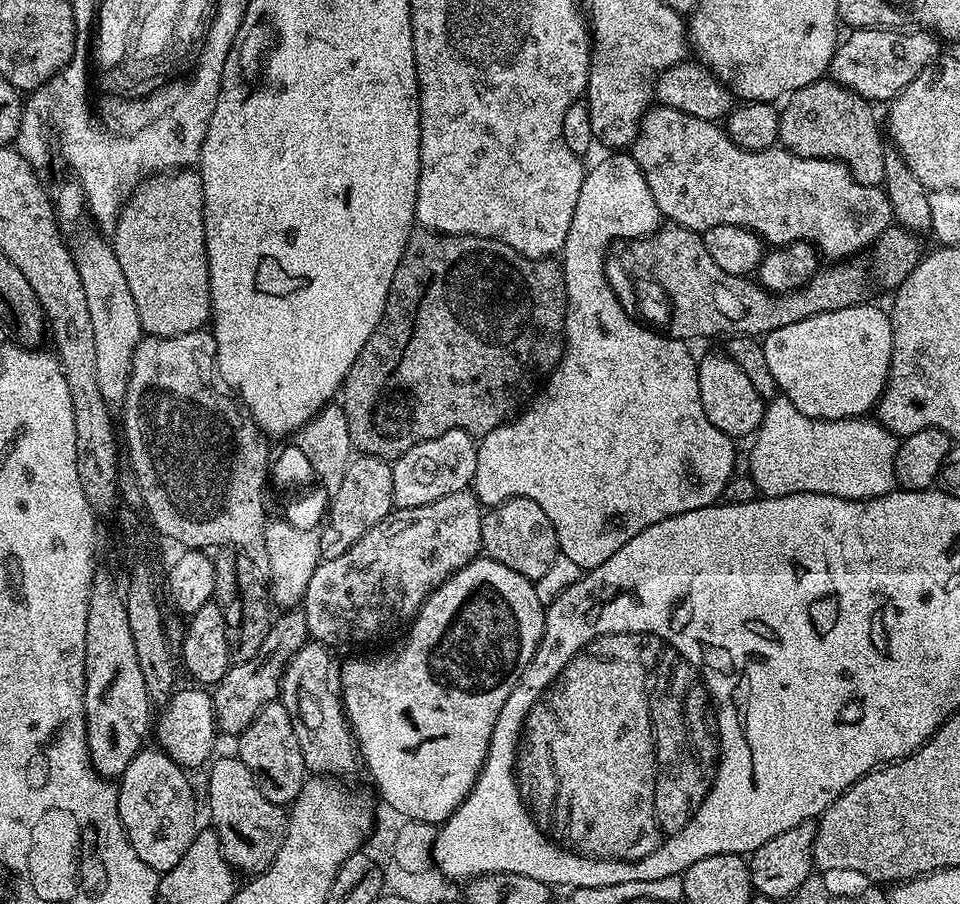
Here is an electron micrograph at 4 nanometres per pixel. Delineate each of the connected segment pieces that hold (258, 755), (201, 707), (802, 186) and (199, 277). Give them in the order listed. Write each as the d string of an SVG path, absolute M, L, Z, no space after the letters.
M279 702L262 705L257 716L239 734L238 741L238 759L255 774L262 794L266 794L266 798L270 798L270 802L275 804L291 805L304 788L306 769L302 749L298 747L298 737L294 735L294 726L290 722L290 714L286 714L286 706Z
M181 687L173 691L165 703L169 704L165 706L164 713L161 716L159 713L154 720L154 736L156 732L157 740L155 743L159 751L167 754L175 764L179 764L185 770L200 767L203 769L213 759L212 747L216 744L216 736L218 737L216 712L212 706L211 695L203 687L191 687Z
M663 106L649 108L645 112L643 120L640 121L640 132L636 135L636 140L630 145L630 155L638 162L642 174L650 186L650 194L654 194L654 202L658 206L661 217L665 221L680 224L683 228L689 228L701 234L714 226L722 226L723 224L726 226L738 226L739 228L751 228L764 241L765 245L779 246L782 244L793 244L799 240L806 240L814 245L821 257L827 258L829 256L829 261L843 262L851 257L859 256L865 250L871 248L876 243L877 238L885 230L893 227L894 224L892 206L887 191L875 184L858 182L852 176L852 171L845 164L841 164L839 160L802 158L798 154L788 151L783 146L758 150L757 152L746 150L742 146L735 144L728 137L727 131L719 123L703 120L702 118L694 118L694 114L682 114L682 110L674 110L673 108L665 108Z
M199 171L158 172L137 185L116 213L116 227L111 229L110 243L138 306L141 329L147 335L190 334L201 331L209 323L212 314L210 270L204 233L204 191Z

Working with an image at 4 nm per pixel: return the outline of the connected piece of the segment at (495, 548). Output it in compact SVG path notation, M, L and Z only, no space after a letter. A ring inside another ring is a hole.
M516 496L493 505L482 517L482 544L485 555L500 565L522 574L530 581L542 578L554 558L559 555L557 535L550 518L542 511L542 506L533 499Z

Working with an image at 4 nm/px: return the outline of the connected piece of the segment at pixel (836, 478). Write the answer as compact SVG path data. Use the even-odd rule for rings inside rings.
M777 395L765 405L763 422L756 430L748 458L748 475L763 497L782 497L792 493L820 493L847 500L871 500L886 496L897 487L894 457L899 437L886 430L879 421L854 419L816 419L802 414L789 399Z

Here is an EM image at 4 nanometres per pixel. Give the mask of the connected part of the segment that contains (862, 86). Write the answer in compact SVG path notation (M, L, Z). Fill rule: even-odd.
M858 28L849 31L837 43L830 76L837 84L864 100L891 102L902 90L906 90L906 86L910 86L910 82L914 82L914 78L918 78L918 74L922 74L928 64L941 55L940 47L941 41L927 30Z

